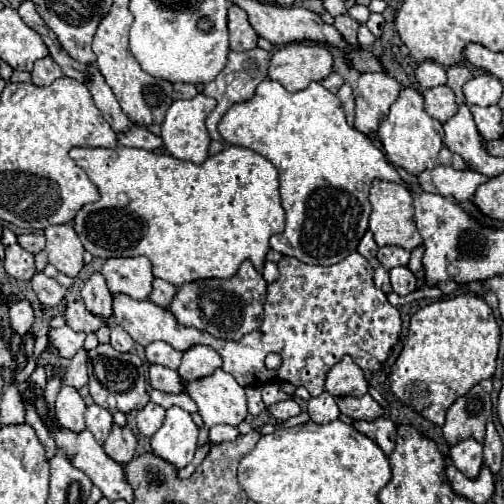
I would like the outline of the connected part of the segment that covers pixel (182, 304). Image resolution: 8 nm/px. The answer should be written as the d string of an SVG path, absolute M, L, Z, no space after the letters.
M245 260L237 274L231 278L205 278L199 282L187 282L177 288L173 300L167 310L175 314L181 326L195 326L199 330L209 332L215 338L223 340L239 340L241 336L257 330L263 322L263 304L265 304L265 288L261 272L253 268L249 260Z

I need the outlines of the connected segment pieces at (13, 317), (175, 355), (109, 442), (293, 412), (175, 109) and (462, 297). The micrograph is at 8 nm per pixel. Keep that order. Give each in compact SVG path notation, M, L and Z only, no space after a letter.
M19 300L19 302L15 302L11 306L11 310L9 310L9 326L19 336L27 334L33 320L35 320L35 314L33 314L33 308L31 308L31 304L27 300Z
M153 342L145 348L145 356L151 364L159 364L159 366L165 366L165 368L171 368L171 370L177 370L179 364L181 364L181 352L171 348L169 344L165 342Z
M117 424L113 426L113 432L103 444L103 450L109 458L113 458L117 464L127 464L135 456L135 444L137 438L131 432L131 428L119 428Z
M283 400L283 402L271 404L271 406L267 408L267 412L269 412L273 418L285 422L285 420L289 420L291 416L297 416L297 414L301 412L301 408L299 408L299 404L297 404L295 400Z
M197 94L191 100L177 100L169 106L167 114L165 114L165 122L161 126L161 138L163 138L163 146L167 148L167 152L179 160L189 160L195 164L203 164L207 160L207 148L209 148L209 132L205 128L205 118L209 116L209 112L215 108L215 100L205 96L205 94Z
M459 294L431 302L411 316L407 344L391 368L391 392L411 410L443 426L447 408L475 384L491 378L497 366L499 326L487 302L475 294Z

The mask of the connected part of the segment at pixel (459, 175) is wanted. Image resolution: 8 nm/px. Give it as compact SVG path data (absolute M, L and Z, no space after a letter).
M435 166L417 176L417 184L423 192L433 192L441 196L453 196L457 202L473 198L479 184L487 178L475 170L455 170L451 166Z

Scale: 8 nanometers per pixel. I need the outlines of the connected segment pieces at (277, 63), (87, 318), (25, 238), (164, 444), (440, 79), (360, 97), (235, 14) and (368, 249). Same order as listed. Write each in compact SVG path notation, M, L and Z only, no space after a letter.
M287 44L269 62L269 78L289 92L299 92L311 82L319 82L333 72L333 58L319 44Z
M75 300L75 302L69 302L67 308L65 308L65 322L67 326L71 326L73 330L77 332L97 332L105 322L97 316L93 316L81 300Z
M41 232L21 234L21 236L17 236L17 244L19 244L21 248L25 248L27 252L37 254L37 252L41 252L41 250L45 248L45 238L43 238L43 234L41 234Z
M173 406L167 410L163 426L151 436L151 450L175 468L185 468L195 456L197 432L189 412Z
M425 60L421 62L417 68L415 68L415 78L421 86L421 90L429 90L429 88L435 88L435 86L441 86L447 82L447 76L445 76L445 66L433 62L433 60Z
M361 74L355 94L355 128L363 134L375 134L391 104L399 96L401 86L389 74Z
M239 6L229 8L229 40L233 52L247 52L257 46L257 32L251 28L247 14Z
M367 232L367 234L361 238L357 250L359 250L359 254L363 254L367 260L371 260L371 258L377 254L379 246L377 246L377 242L375 242L375 238L373 238L371 232Z

